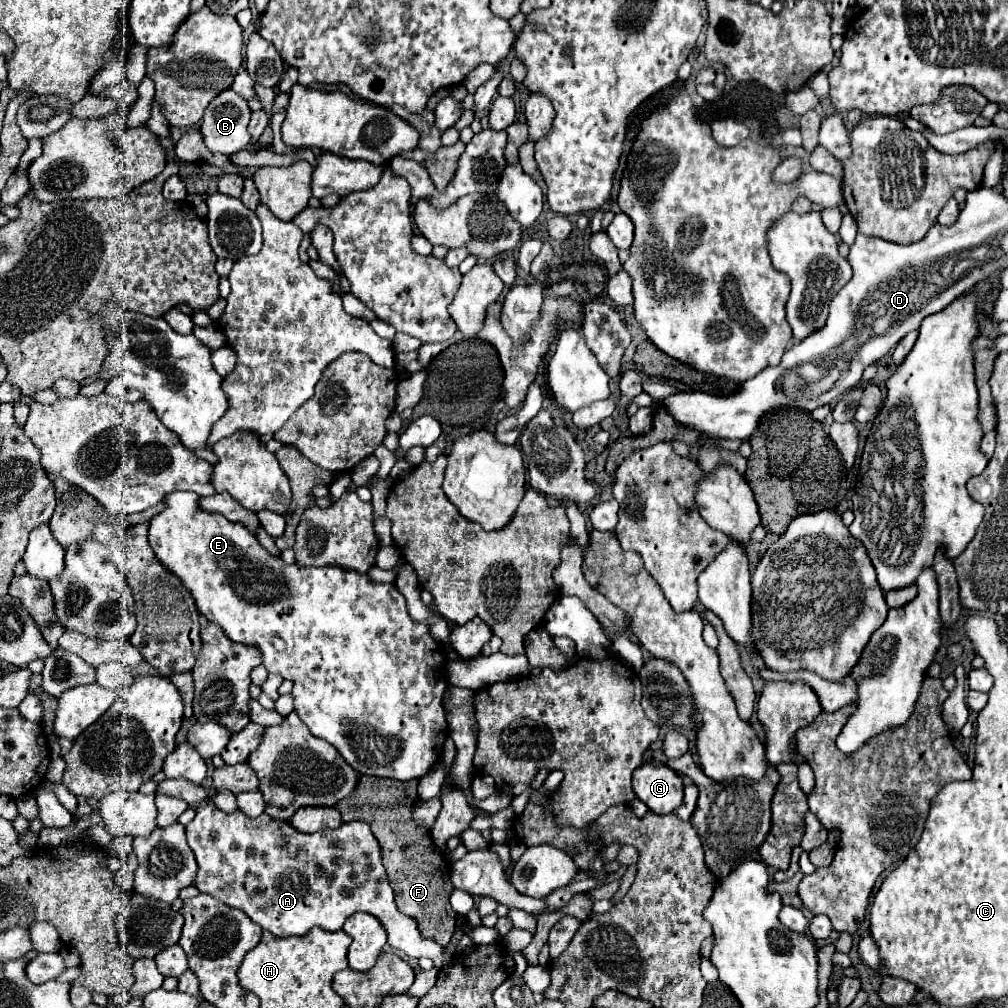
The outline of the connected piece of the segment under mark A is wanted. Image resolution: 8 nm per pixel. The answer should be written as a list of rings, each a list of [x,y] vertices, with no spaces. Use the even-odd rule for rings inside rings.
[[[202,803],[196,807],[194,821],[186,825],[186,837],[198,861],[198,875],[194,879],[198,891],[244,911],[254,923],[270,931],[274,937],[300,937],[306,935],[312,927],[336,931],[342,929],[344,921],[352,913],[364,911],[374,915],[384,925],[388,933],[388,943],[404,951],[408,957],[428,957],[434,961],[438,971],[440,967],[448,967],[448,963],[452,963],[454,959],[454,953],[446,951],[432,939],[422,937],[416,921],[396,909],[394,891],[382,865],[380,845],[368,823],[354,821],[344,823],[338,829],[300,833],[288,821],[276,821],[266,813],[262,813],[260,817],[246,817],[242,811],[222,813],[212,803]]]

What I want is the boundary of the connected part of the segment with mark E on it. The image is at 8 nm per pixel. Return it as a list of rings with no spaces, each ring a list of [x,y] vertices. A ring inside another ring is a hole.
[[[174,491],[164,499],[166,507],[152,517],[150,521],[150,545],[156,553],[156,557],[174,573],[182,579],[184,587],[194,595],[196,607],[200,613],[206,615],[208,621],[216,621],[226,635],[232,641],[244,643],[244,645],[256,645],[262,653],[264,667],[268,671],[278,671],[284,679],[294,681],[294,709],[298,717],[308,725],[310,733],[318,739],[328,741],[338,749],[338,753],[352,765],[356,771],[364,775],[376,775],[376,777],[390,777],[398,781],[412,781],[412,779],[422,779],[432,767],[440,761],[442,755],[442,745],[444,739],[448,737],[448,723],[444,717],[444,707],[442,707],[442,693],[446,689],[446,675],[444,675],[444,665],[446,665],[446,651],[442,643],[430,637],[428,625],[426,623],[416,623],[406,609],[406,599],[404,595],[392,585],[392,583],[372,583],[364,573],[358,571],[346,571],[342,567],[302,567],[298,563],[294,565],[284,565],[282,559],[276,559],[268,555],[258,539],[254,539],[252,533],[246,531],[242,523],[232,523],[224,519],[222,515],[216,515],[212,511],[204,511],[200,503],[200,495],[190,493],[190,491]]]

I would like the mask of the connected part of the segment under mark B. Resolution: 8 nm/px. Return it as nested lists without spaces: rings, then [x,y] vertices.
[[[232,89],[222,91],[204,111],[200,133],[206,149],[214,155],[232,155],[250,143],[246,125],[250,121],[248,103]]]

